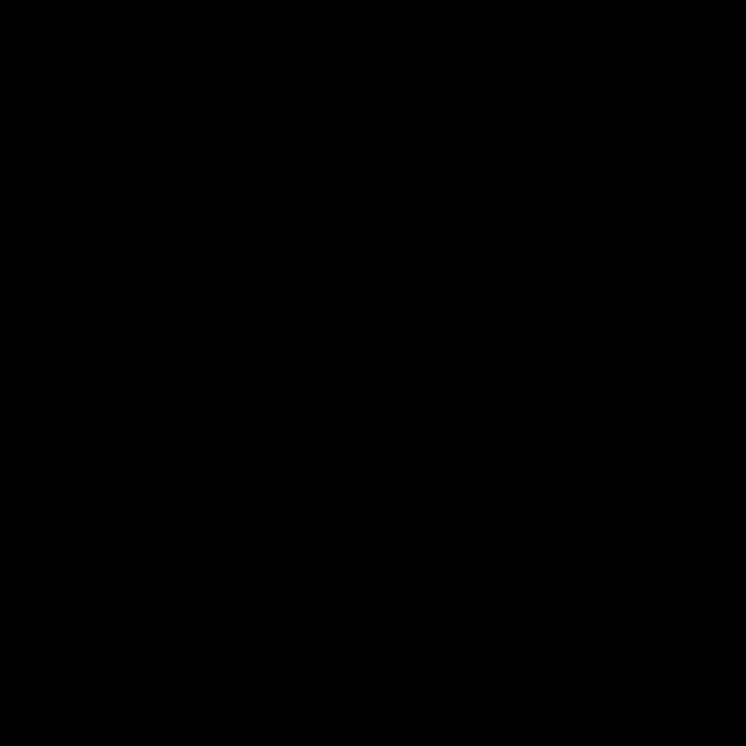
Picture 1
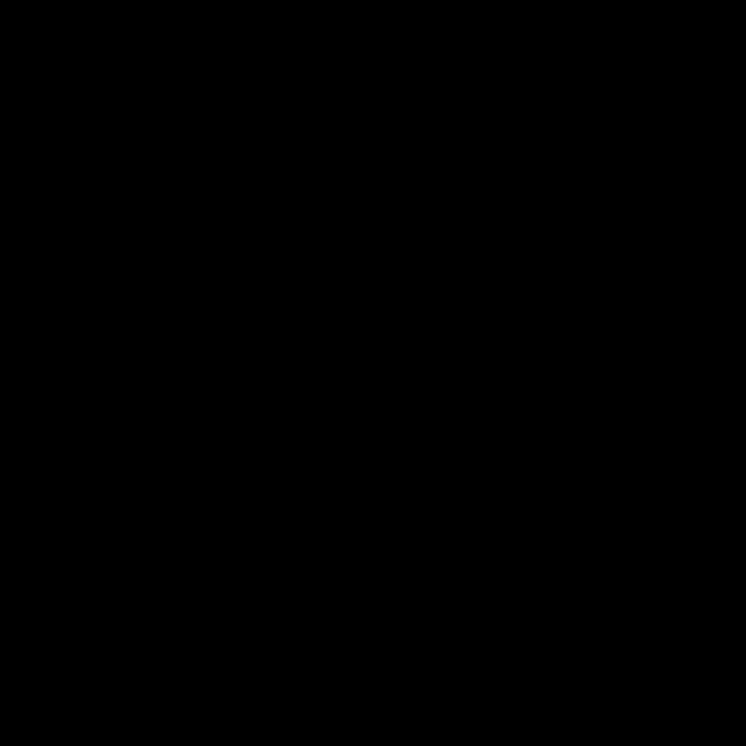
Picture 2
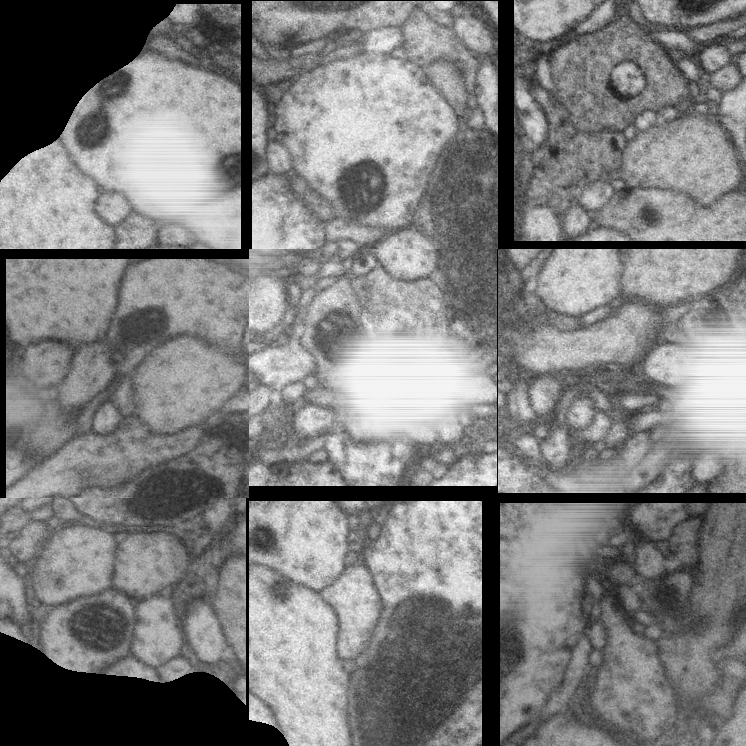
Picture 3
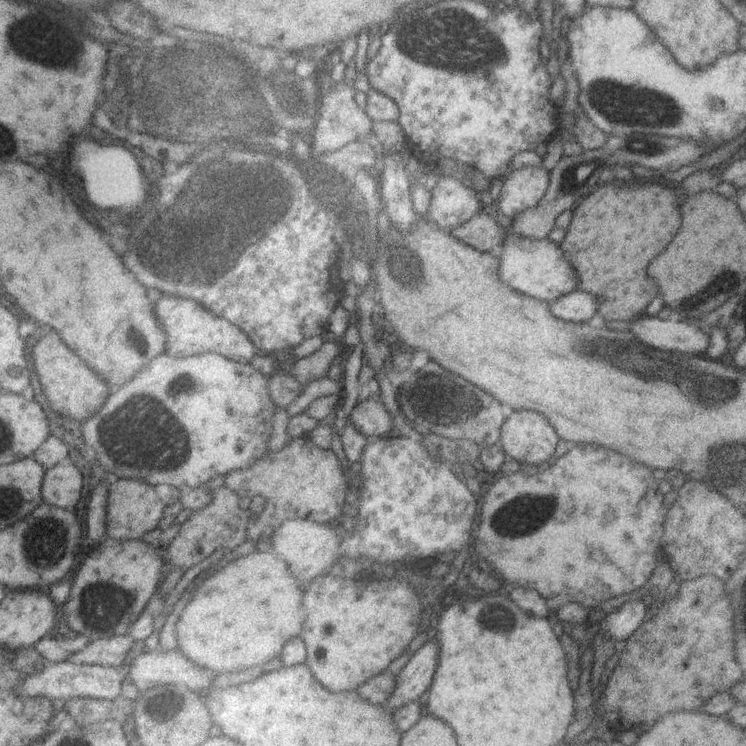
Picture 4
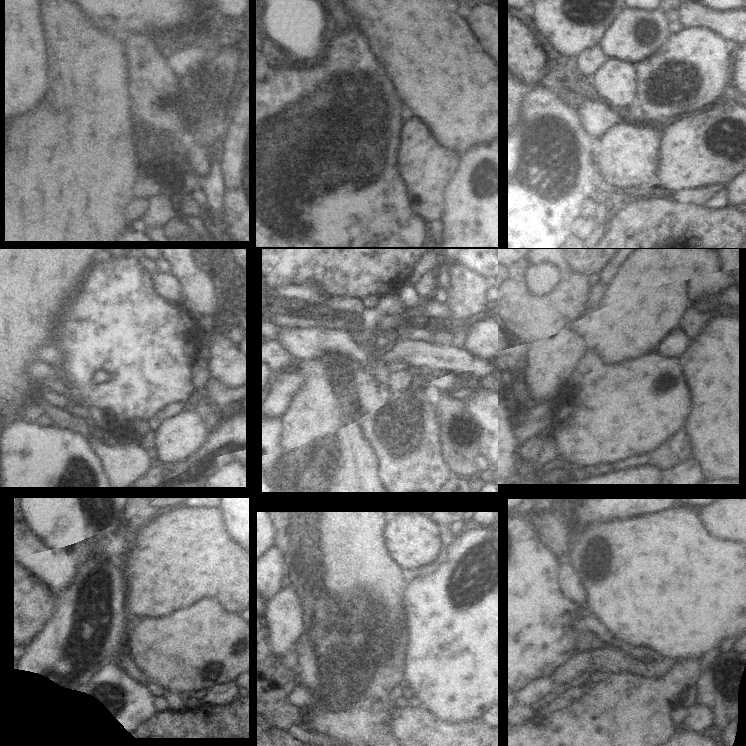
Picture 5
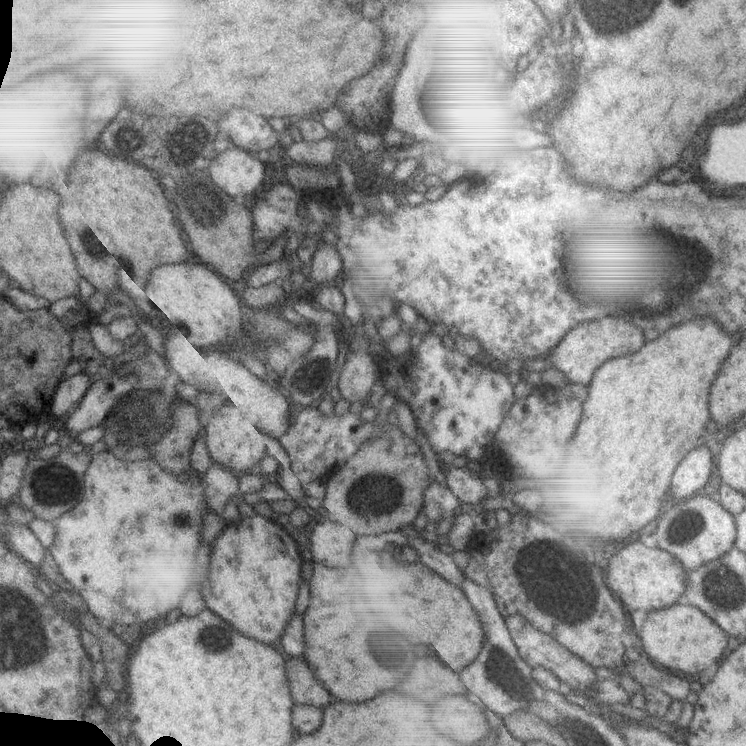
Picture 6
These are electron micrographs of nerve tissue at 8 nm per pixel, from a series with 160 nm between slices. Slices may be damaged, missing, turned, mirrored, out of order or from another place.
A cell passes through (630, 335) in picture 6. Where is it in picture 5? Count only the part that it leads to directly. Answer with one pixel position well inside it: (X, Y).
(425, 166)

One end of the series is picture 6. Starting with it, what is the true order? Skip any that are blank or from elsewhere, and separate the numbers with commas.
6, 3, 5, 4

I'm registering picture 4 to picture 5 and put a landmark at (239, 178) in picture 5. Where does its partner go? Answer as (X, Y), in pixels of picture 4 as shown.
(265, 154)

